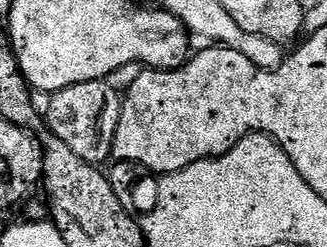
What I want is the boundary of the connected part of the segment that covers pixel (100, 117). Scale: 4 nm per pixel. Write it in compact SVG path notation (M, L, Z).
M106 80L72 84L49 95L47 102L50 103L46 110L44 106L44 122L47 127L50 125L49 133L68 144L80 160L95 164L109 163L114 153L116 128L120 124L122 100L123 95Z

